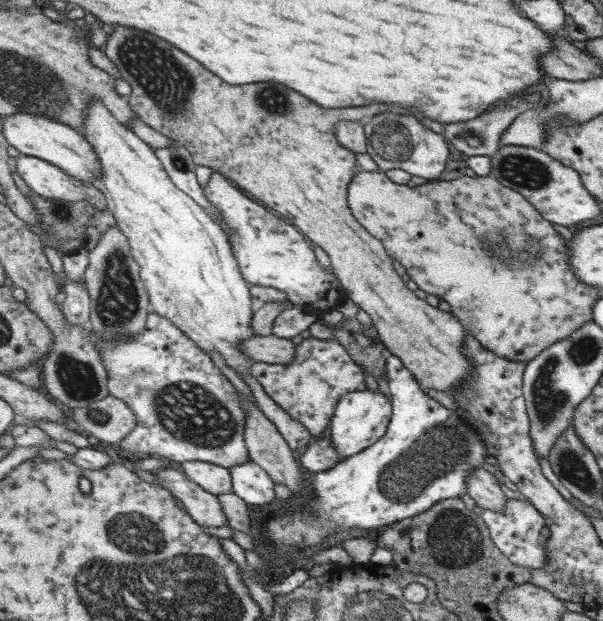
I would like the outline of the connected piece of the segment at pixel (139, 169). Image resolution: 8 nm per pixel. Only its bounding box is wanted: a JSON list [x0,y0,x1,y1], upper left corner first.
[83,99,258,378]

